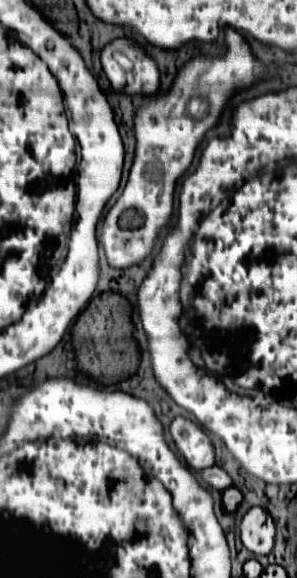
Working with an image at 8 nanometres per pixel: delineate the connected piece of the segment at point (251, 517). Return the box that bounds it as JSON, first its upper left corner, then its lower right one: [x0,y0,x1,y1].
[241,508,275,554]

